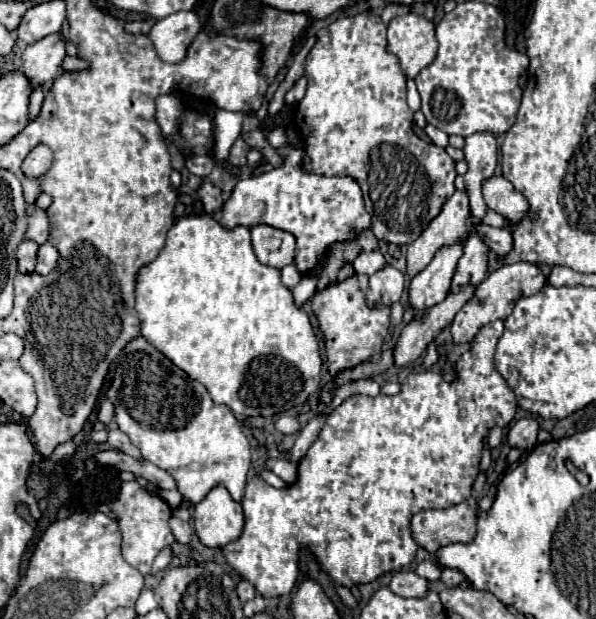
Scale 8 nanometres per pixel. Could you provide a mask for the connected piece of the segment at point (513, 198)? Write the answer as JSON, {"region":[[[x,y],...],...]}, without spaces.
{"region":[[[492,175],[482,183],[482,195],[490,209],[510,219],[510,223],[518,223],[518,219],[526,217],[528,203],[514,189],[514,185],[502,175]]]}

